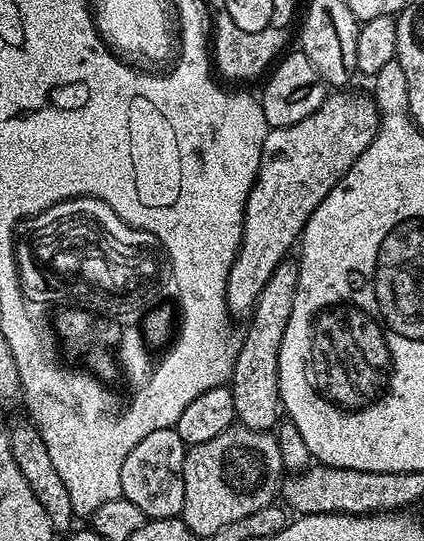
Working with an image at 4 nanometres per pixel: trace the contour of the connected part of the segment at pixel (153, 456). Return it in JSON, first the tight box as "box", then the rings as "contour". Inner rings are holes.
{"box":[120,428,187,519],"contour":[[[160,428],[149,436],[144,436],[144,440],[140,440],[140,444],[136,444],[132,452],[128,452],[124,468],[120,468],[122,497],[132,500],[132,504],[136,504],[136,508],[140,508],[147,519],[179,517],[184,508],[184,460],[187,449],[186,442],[180,440],[177,429],[174,428]]]}

